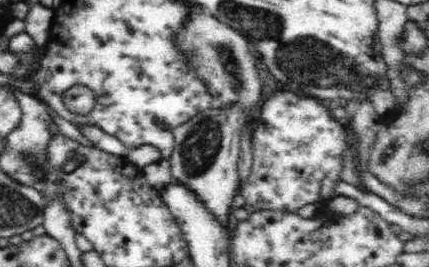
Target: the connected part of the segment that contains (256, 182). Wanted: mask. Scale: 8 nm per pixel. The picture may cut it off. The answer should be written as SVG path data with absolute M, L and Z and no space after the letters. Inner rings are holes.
M284 88L284 90L277 90L269 95L260 108L259 125L255 127L255 132L252 133L251 139L253 146L252 169L249 177L240 187L239 193L245 198L248 205L257 210L281 210L289 213L295 213L295 211L298 211L302 213L305 205L318 205L321 197L327 199L331 196L333 194L333 187L341 181L339 178L339 173L341 173L341 170L343 169L341 166L341 153L343 153L345 149L351 147L349 146L349 143L347 143L347 133L345 132L345 127L343 127L342 121L337 121L331 117L330 110L327 108L327 104L325 102L320 101L316 97L298 95L297 93L289 91L286 88Z

